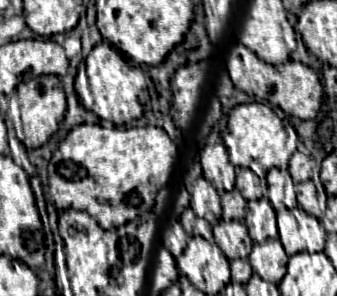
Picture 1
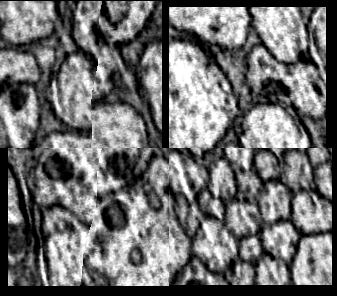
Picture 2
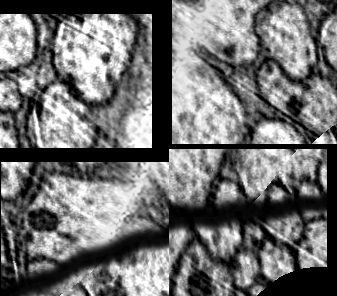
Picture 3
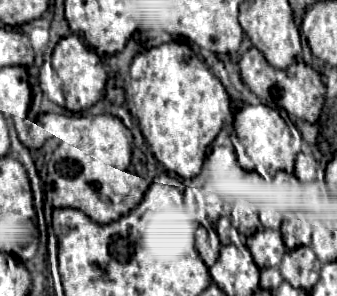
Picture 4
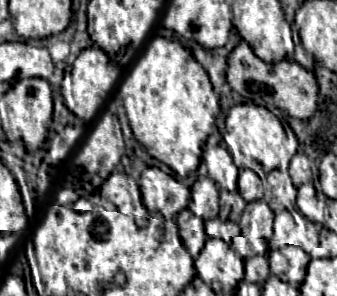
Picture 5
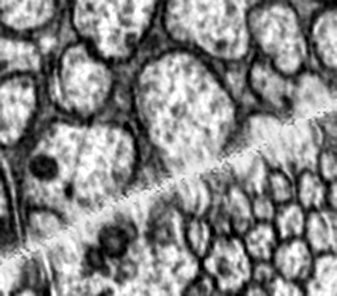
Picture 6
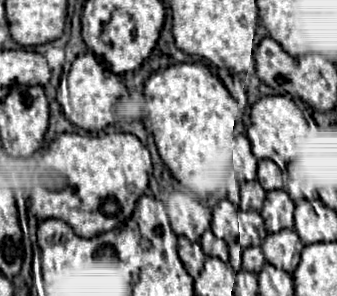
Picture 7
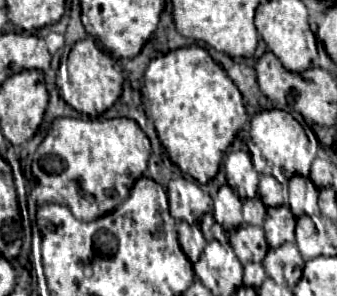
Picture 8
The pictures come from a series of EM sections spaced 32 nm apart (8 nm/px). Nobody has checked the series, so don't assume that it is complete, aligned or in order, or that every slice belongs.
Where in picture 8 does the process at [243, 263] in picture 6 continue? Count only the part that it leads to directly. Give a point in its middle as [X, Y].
[219, 270]

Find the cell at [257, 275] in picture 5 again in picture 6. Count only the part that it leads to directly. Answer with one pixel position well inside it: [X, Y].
[263, 272]

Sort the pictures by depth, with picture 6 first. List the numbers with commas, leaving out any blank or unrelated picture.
6, 3, 4, 8, 1, 7, 2, 5

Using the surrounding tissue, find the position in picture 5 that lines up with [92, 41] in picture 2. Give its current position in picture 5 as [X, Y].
[107, 36]

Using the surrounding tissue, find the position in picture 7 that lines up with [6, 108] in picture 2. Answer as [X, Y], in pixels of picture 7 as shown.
[15, 109]

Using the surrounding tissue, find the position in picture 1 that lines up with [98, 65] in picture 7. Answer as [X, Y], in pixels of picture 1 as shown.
[116, 56]

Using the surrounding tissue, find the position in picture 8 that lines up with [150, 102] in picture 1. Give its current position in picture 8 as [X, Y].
[122, 93]

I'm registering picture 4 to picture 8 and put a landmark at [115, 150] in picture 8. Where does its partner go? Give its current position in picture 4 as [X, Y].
[99, 146]

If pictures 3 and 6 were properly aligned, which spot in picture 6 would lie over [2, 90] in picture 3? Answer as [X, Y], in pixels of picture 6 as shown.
[23, 52]

